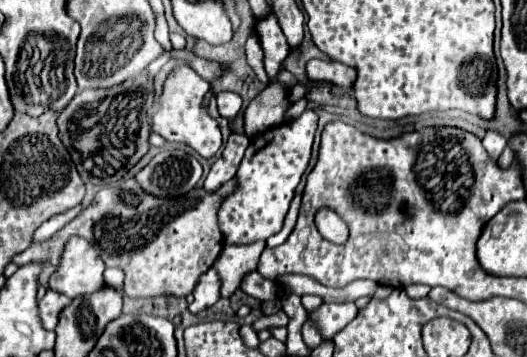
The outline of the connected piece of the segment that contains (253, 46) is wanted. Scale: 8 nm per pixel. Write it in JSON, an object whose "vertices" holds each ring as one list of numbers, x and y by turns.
{"vertices":[[252,33,252,35,248,37,248,41,246,41,244,49,246,49,248,65,254,69,254,73,258,75,258,79,266,83,266,81,268,81,268,75,266,75,266,71,264,71,264,63,262,63,262,59,264,59,264,53,262,53,262,47,260,47,260,43,258,43,258,37,256,37,256,33]]}

